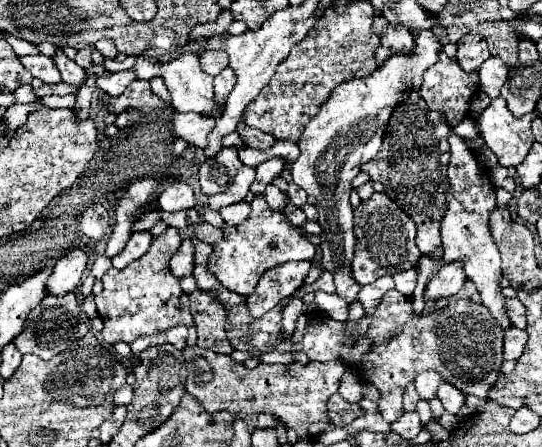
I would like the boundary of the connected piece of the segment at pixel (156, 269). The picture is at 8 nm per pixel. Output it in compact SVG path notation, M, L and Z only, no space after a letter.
M168 227L162 235L152 239L148 253L132 261L122 271L112 267L102 277L104 291L96 297L96 307L104 321L102 337L108 343L116 343L116 341L132 343L140 335L162 333L176 325L186 325L186 327L192 325L188 295L180 291L180 279L176 279L168 271L168 261L178 251L180 243L182 239L178 235L178 229Z

